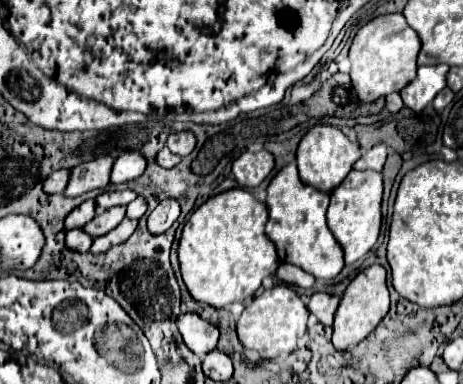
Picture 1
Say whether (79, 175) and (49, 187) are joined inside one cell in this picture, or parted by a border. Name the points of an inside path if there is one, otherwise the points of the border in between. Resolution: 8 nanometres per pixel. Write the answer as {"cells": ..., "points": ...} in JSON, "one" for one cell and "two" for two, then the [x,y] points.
{"cells":"two","points":[[63,194],[63,191],[66,189],[69,180],[69,170]]}

